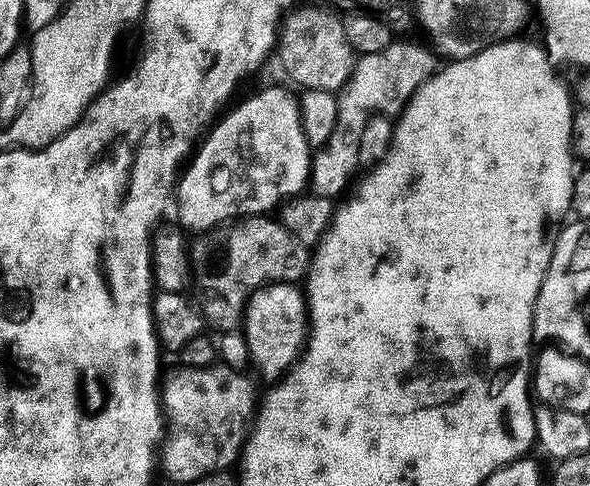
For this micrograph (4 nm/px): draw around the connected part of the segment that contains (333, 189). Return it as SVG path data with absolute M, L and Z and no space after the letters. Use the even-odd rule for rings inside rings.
M393 40L381 52L360 54L356 57L355 66L351 70L343 89L338 91L337 124L333 128L333 136L320 150L314 151L311 160L309 181L310 193L326 198L338 199L338 194L346 188L360 169L359 145L361 144L361 128L372 115L384 114L398 116L402 114L407 102L429 80L437 69L437 54L434 49L426 50L415 42Z

